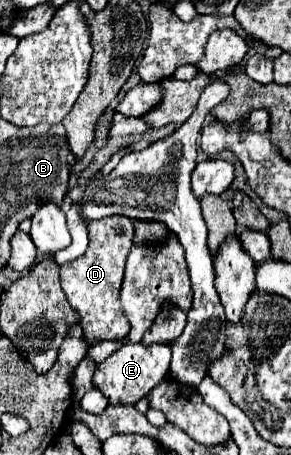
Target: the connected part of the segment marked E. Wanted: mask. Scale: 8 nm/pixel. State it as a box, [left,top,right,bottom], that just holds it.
[93,342,171,404]

